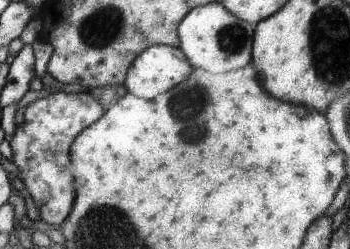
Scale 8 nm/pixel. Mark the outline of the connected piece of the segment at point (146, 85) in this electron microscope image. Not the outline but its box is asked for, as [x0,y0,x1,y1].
[123,45,194,99]

